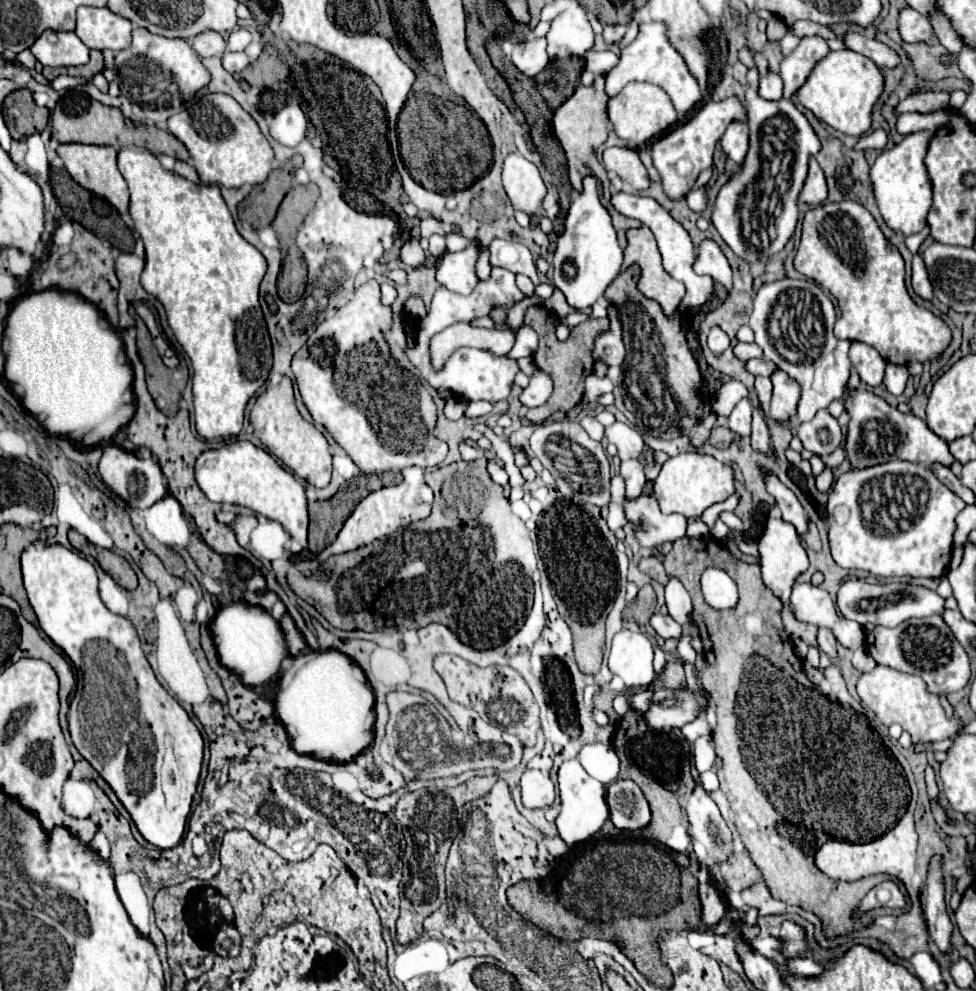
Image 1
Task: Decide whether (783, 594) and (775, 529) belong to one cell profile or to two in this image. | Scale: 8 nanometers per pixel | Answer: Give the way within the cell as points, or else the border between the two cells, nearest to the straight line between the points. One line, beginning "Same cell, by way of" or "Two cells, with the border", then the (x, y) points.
Same cell, by way of (780, 562)

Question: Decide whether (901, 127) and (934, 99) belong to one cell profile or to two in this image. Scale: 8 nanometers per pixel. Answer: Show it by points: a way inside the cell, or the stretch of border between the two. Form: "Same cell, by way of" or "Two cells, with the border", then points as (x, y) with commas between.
Two cells, with the border (897, 115), (910, 112), (934, 113), (940, 111), (941, 109), (948, 108)

